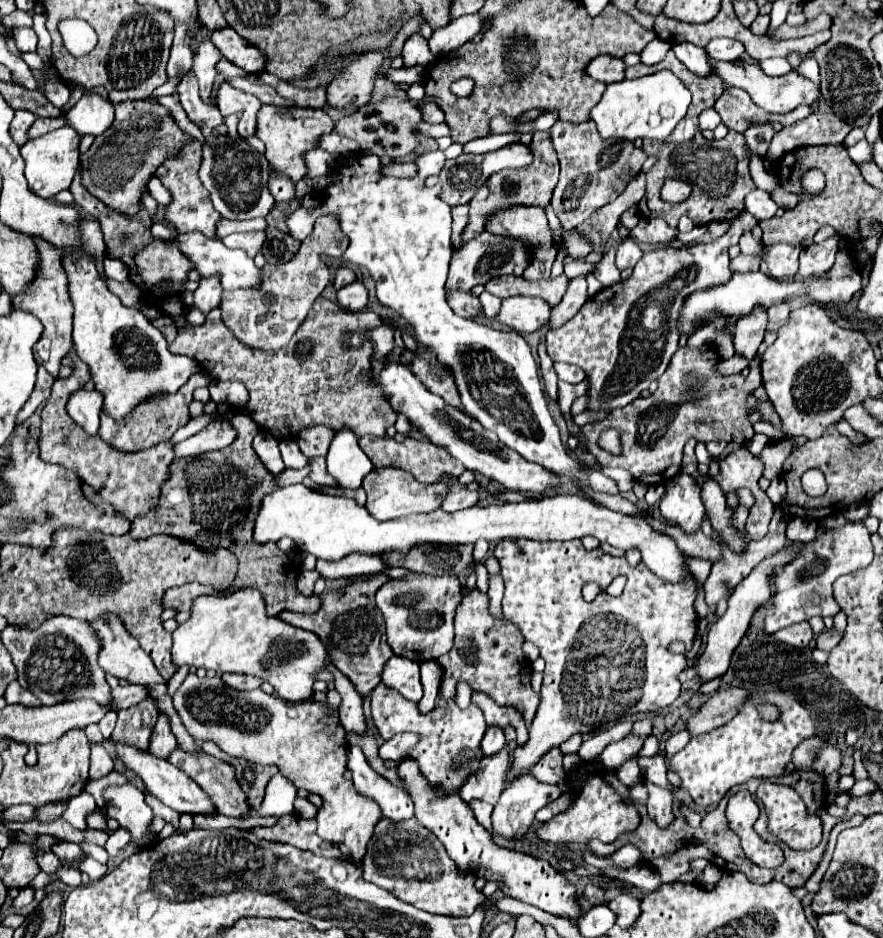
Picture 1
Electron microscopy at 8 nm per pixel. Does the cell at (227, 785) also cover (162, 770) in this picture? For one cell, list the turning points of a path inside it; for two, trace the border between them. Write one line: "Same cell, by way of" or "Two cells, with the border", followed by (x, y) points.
Two cells, with the border (167, 759), (200, 786), (200, 789), (208, 795), (210, 801), (213, 801), (216, 812)

